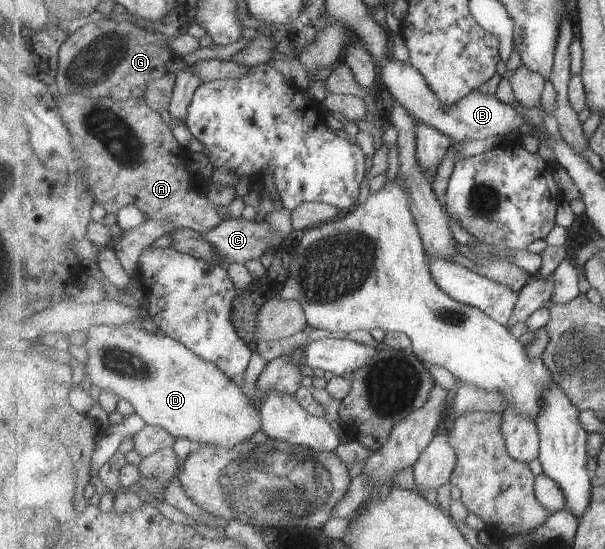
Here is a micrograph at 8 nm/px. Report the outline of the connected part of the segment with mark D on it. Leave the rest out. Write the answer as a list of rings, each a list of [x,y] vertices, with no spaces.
[[[132,324],[120,327],[94,325],[86,331],[86,335],[84,347],[89,359],[84,370],[89,376],[90,384],[98,386],[102,392],[110,390],[120,398],[126,398],[148,425],[165,428],[176,438],[187,438],[194,446],[228,448],[248,442],[256,432],[262,430],[264,422],[260,406],[252,400],[249,389],[242,386],[239,380],[226,376],[226,372],[222,372],[217,364],[198,356],[182,341],[174,340],[162,332],[150,334]]]

